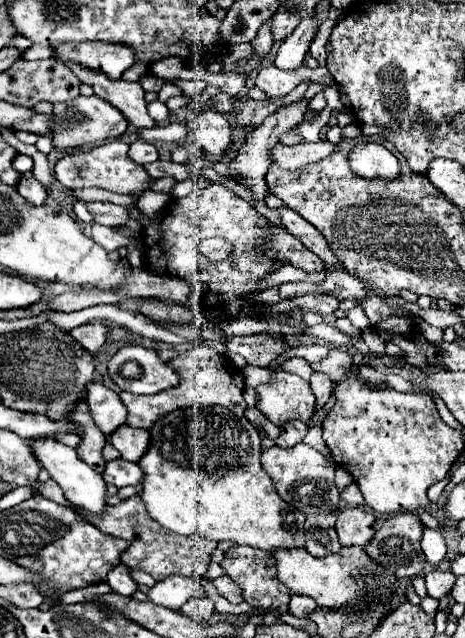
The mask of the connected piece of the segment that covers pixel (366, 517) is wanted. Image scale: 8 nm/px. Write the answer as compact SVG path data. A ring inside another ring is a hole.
M344 508L338 512L336 532L342 546L364 546L366 540L374 536L374 520L376 516L362 508Z

